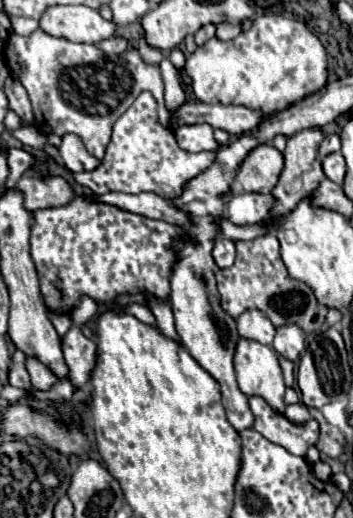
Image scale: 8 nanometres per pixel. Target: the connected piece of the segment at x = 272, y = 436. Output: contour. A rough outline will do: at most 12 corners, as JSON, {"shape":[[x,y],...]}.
{"shape":[[252,397],[254,429],[268,441],[304,457],[316,445],[316,419],[292,423]]}

